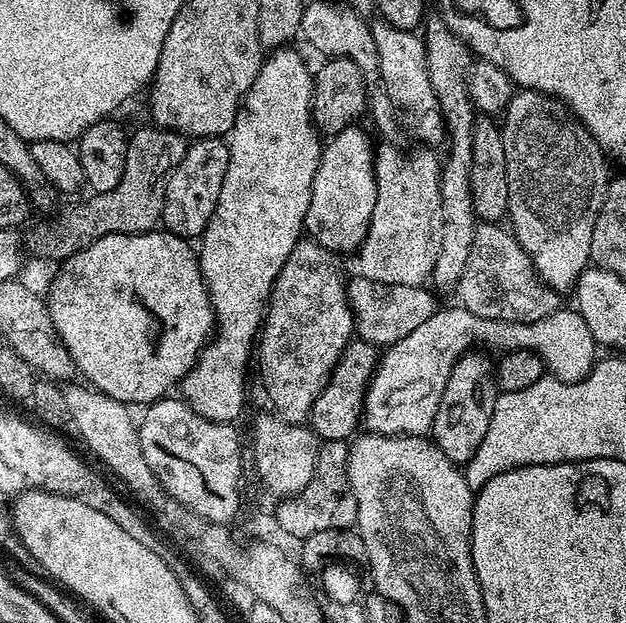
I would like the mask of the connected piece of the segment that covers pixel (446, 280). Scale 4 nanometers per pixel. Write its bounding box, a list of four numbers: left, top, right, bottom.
[425,16,477,290]

